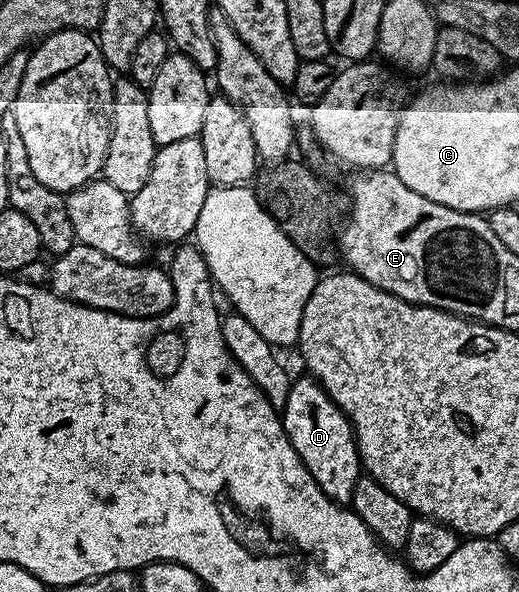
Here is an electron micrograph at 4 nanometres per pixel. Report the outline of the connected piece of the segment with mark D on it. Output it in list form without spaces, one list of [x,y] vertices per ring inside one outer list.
[[[310,375],[302,376],[299,378],[296,376],[292,380],[288,399],[285,400],[285,405],[281,410],[283,430],[289,443],[293,445],[293,451],[297,451],[301,463],[305,463],[317,487],[321,487],[321,491],[325,491],[325,495],[329,495],[331,501],[346,506],[353,495],[353,487],[361,475],[359,448],[355,446],[355,432],[351,429],[350,419],[339,410],[337,403],[333,403],[333,399],[329,399],[329,395],[319,386],[319,382]]]

